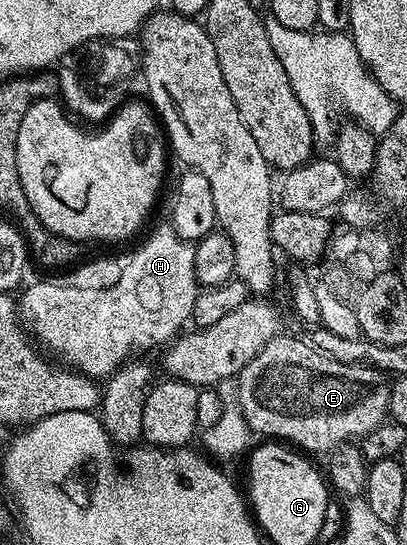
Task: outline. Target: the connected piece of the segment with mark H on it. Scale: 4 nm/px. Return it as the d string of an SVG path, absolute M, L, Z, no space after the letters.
M164 225L138 250L129 250L114 258L97 258L94 262L89 260L68 272L45 276L42 282L30 281L20 291L21 298L19 294L19 317L26 331L54 359L94 380L108 379L125 362L140 355L137 354L140 350L149 350L152 346L164 347L178 337L183 330L181 325L192 319L199 293L195 276L194 243L186 242L176 234L172 225Z

